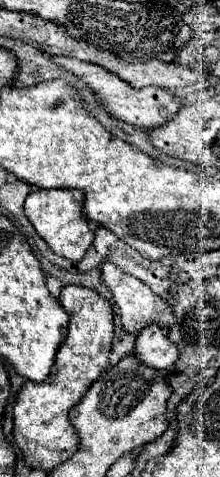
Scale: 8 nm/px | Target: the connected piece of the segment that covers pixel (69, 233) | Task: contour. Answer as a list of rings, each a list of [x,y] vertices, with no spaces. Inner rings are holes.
[[[35,190],[25,200],[25,216],[49,248],[71,262],[79,262],[93,244],[93,232],[89,230],[89,222],[83,216],[81,190]]]

